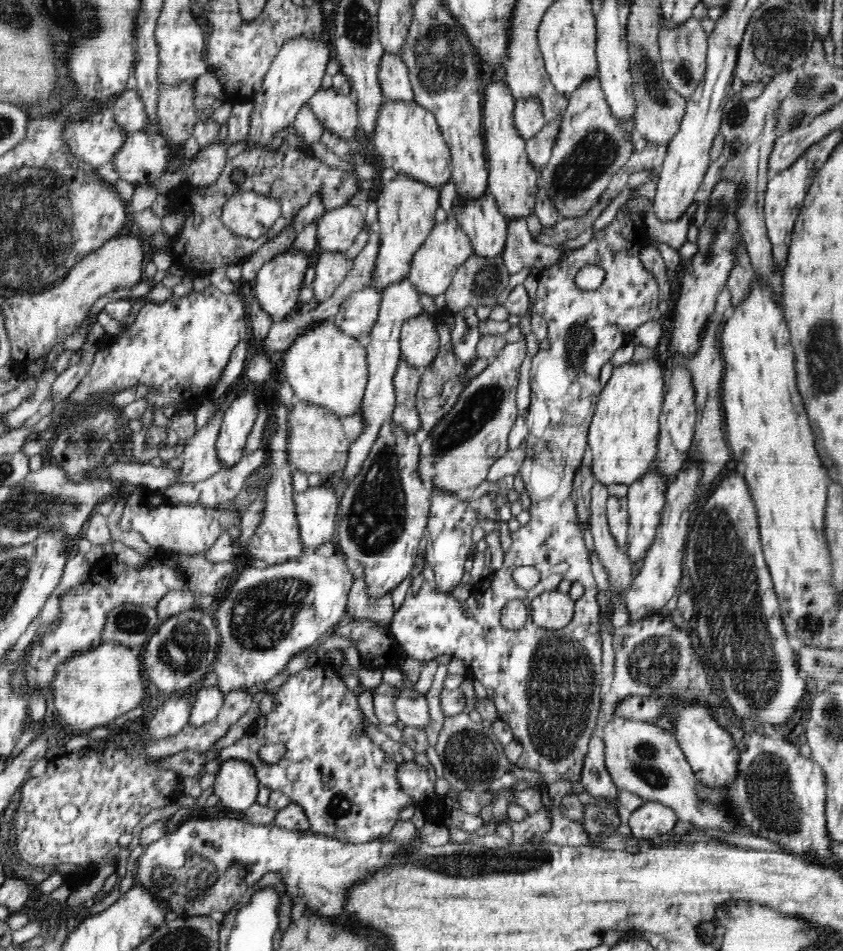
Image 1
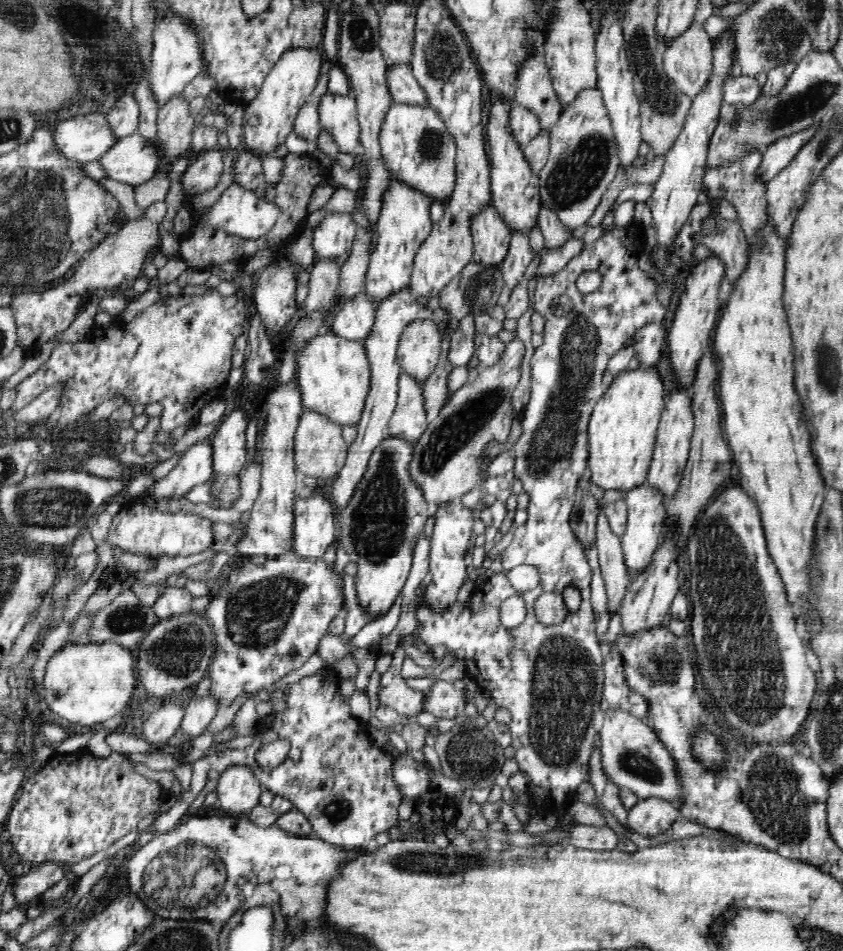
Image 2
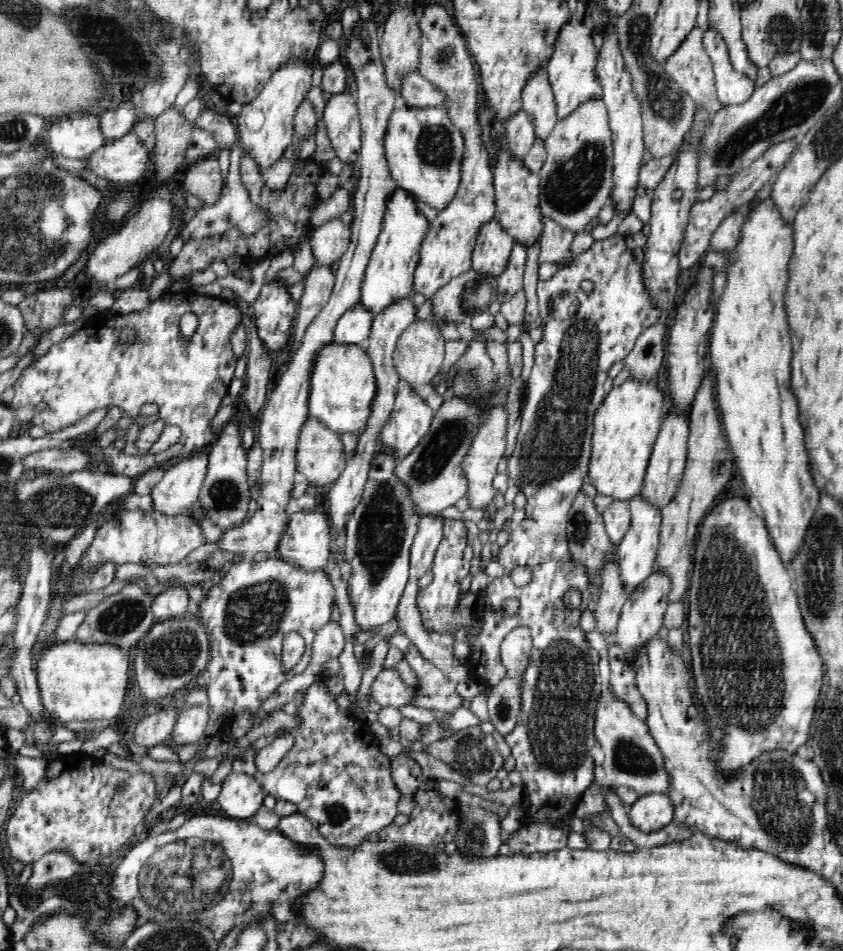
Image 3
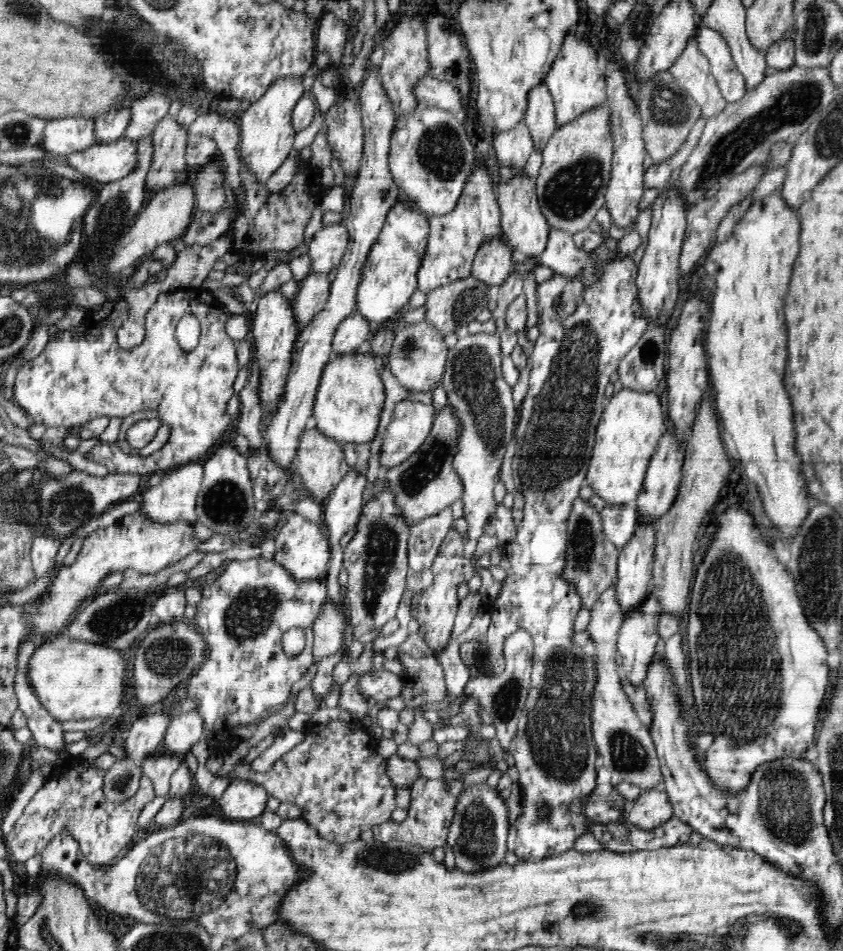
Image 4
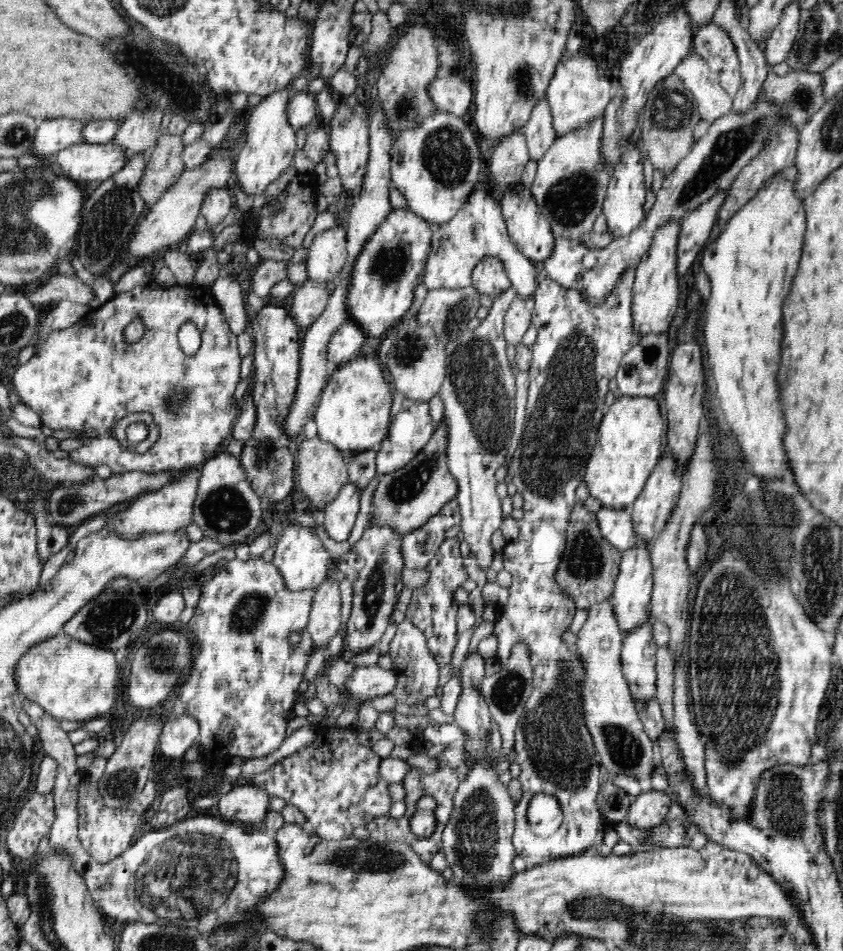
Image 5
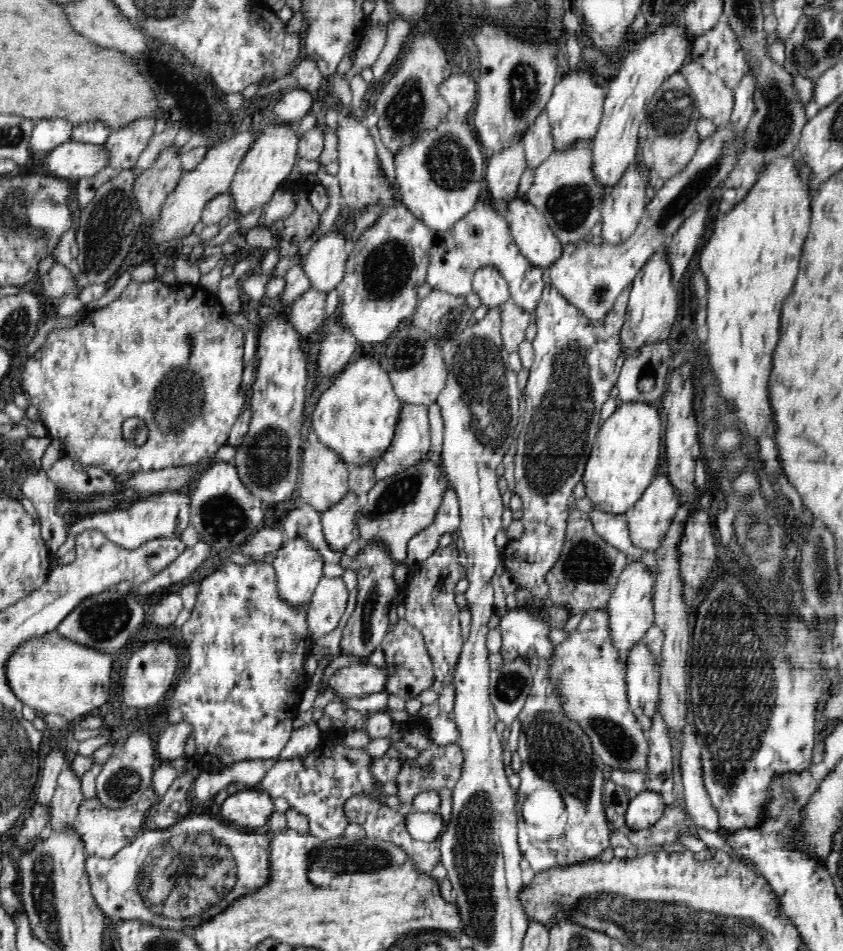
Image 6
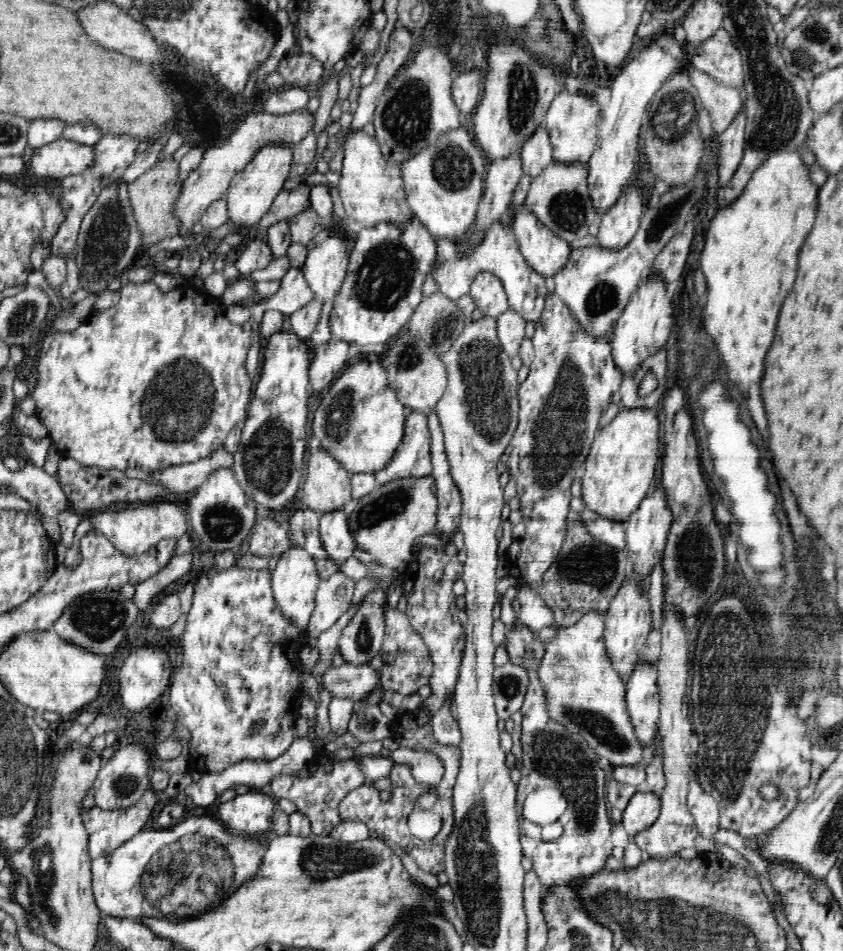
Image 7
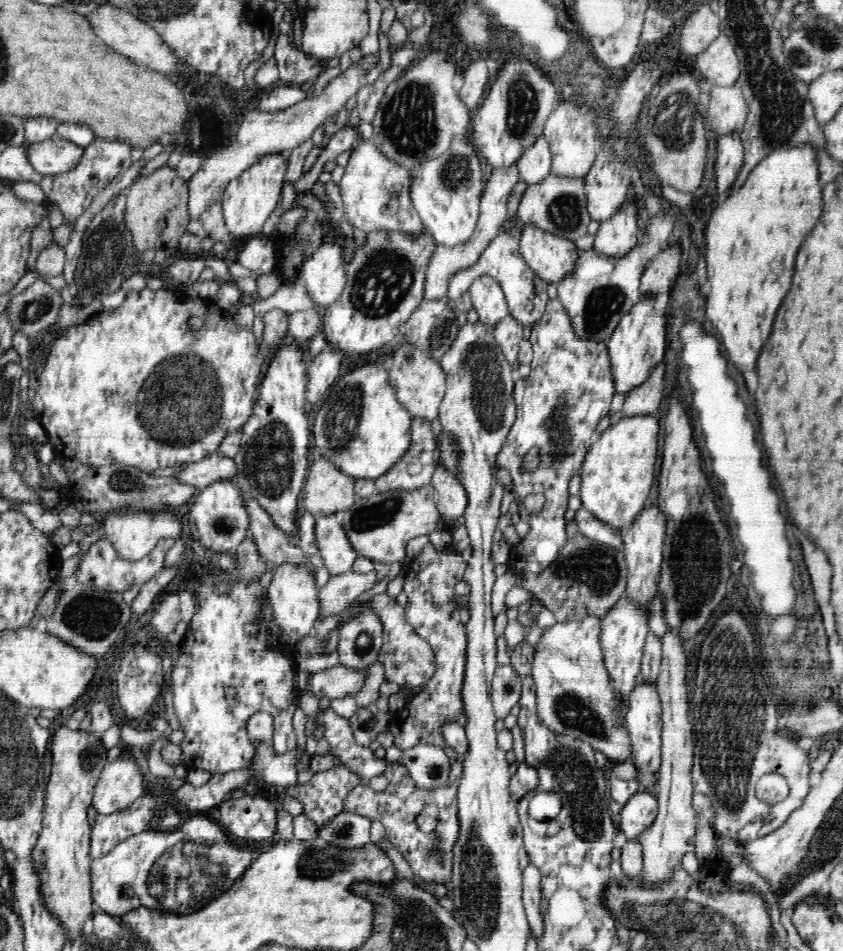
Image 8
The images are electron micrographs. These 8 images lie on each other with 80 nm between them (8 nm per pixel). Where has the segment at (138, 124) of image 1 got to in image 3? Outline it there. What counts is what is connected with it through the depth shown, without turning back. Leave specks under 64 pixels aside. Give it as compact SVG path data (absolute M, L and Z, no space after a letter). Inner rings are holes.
M121 102L116 110L106 111L103 115L99 115L99 119L100 131L104 133L108 142L123 138L135 128L135 102Z

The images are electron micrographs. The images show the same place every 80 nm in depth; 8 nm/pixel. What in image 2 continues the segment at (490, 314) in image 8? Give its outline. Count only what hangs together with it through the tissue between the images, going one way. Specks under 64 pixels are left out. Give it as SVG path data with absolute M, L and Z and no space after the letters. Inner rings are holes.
M490 205L472 222L473 260L486 266L500 265L509 251L512 234L499 216Z

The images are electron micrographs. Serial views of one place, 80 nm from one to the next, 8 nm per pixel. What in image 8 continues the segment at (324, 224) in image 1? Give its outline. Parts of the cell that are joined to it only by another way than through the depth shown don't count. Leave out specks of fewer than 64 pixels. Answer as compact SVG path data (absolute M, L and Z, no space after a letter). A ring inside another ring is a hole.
M323 240L317 247L318 250L302 264L302 282L311 302L323 309L340 298L345 287L347 263L344 260L340 240L335 242Z

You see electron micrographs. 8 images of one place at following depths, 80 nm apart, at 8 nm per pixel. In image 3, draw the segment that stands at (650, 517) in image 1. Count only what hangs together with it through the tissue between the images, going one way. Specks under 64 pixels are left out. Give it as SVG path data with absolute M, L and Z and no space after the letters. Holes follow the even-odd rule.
M638 493L629 500L629 509L631 512L631 523L625 537L617 545L616 555L618 561L618 571L622 579L623 590L626 596L632 595L642 583L651 575L652 569L655 569L655 560L657 556L660 524L662 513L658 507L646 503L646 499Z

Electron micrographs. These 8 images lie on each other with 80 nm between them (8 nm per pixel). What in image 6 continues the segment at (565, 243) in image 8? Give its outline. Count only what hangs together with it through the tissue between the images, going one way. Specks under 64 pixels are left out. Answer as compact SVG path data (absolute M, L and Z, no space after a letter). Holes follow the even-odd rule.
M512 196L506 208L505 219L508 221L509 231L514 242L531 265L544 270L550 268L561 258L561 254L564 252L563 243L548 226L542 214L535 210L532 203L527 202L526 196Z

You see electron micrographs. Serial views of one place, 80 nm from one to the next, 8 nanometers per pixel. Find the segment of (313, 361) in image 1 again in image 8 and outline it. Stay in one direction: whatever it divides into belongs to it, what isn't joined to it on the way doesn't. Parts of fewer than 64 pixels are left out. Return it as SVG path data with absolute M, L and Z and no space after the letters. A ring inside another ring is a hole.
M362 366L342 376L328 392L324 406L315 414L312 426L315 445L343 475L351 479L378 480L392 471L406 456L411 441L413 418L398 403L382 366Z

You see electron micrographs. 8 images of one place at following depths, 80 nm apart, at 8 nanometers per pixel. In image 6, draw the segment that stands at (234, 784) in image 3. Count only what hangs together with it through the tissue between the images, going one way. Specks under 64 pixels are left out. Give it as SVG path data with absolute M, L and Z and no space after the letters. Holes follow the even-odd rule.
M245 787L228 797L220 804L222 818L231 827L241 830L242 826L268 825L270 814L275 812L273 798L260 788Z

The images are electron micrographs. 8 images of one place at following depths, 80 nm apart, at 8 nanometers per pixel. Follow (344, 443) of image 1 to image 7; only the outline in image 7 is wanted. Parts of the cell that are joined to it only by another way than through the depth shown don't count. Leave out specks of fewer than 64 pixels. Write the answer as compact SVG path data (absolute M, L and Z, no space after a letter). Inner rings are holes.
M322 447L314 454L308 453L308 464L306 464L306 480L302 486L304 495L301 498L302 506L308 507L319 514L332 512L346 507L352 503L353 494L351 489L350 474Z

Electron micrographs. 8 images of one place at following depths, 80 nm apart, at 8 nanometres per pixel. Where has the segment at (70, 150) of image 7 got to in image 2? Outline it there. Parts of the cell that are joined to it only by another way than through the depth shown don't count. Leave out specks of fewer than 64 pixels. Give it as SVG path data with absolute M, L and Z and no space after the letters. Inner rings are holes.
M136 132L119 138L119 142L99 158L109 178L135 187L154 178L158 154L157 141L147 140Z

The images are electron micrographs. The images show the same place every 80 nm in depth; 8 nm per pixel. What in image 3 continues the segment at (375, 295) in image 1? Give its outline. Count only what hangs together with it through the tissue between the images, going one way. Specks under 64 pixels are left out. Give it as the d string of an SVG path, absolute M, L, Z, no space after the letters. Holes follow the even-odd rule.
M362 303L354 304L338 319L333 341L340 345L365 345L372 329L373 317Z

